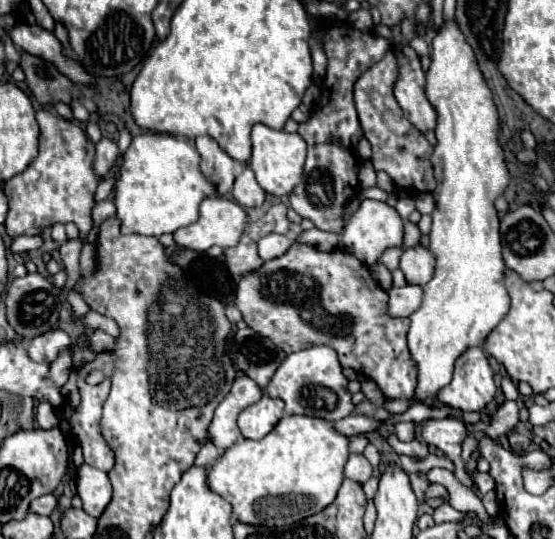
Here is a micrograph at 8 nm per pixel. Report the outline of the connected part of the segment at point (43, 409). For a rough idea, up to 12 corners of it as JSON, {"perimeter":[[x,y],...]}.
{"perimeter":[[39,403],[38,426],[50,430],[59,424],[49,403]]}

